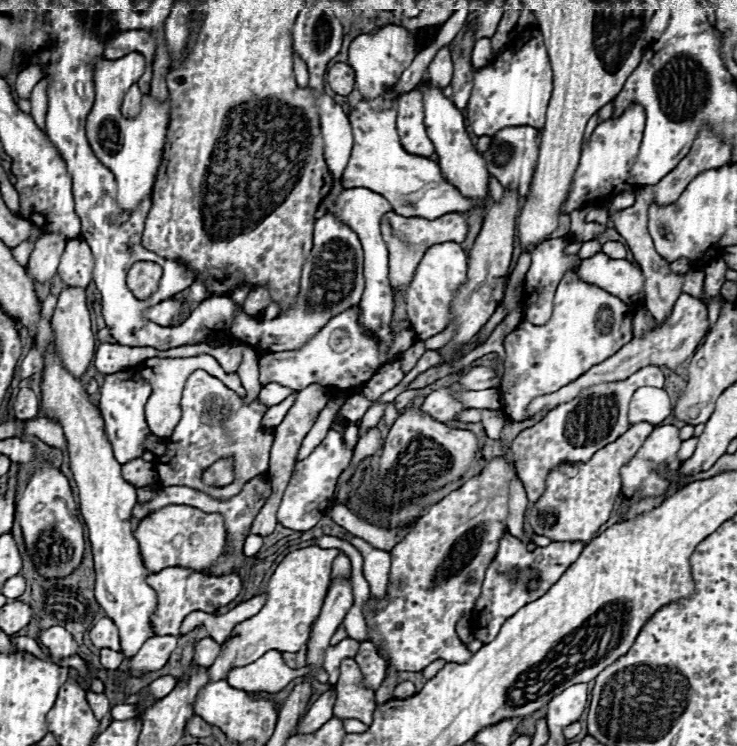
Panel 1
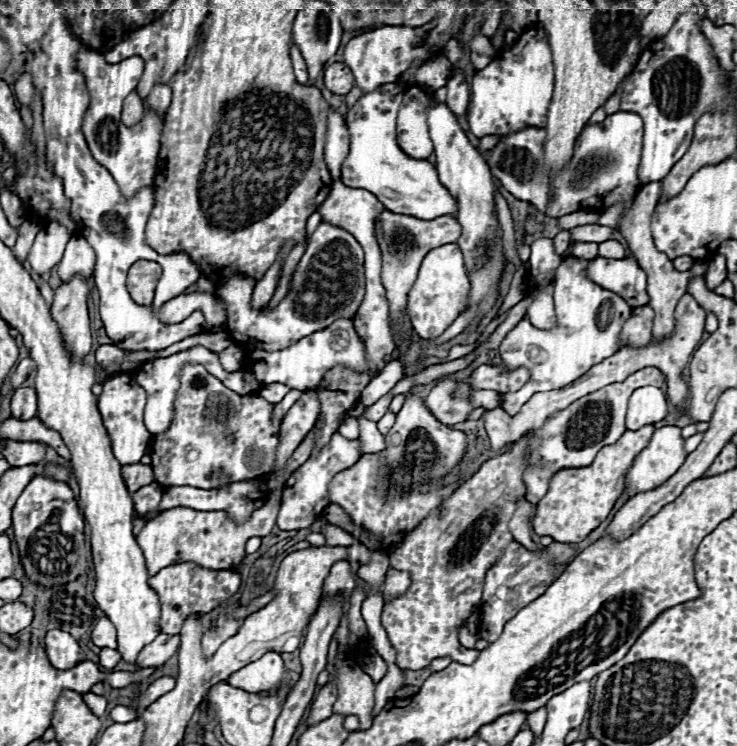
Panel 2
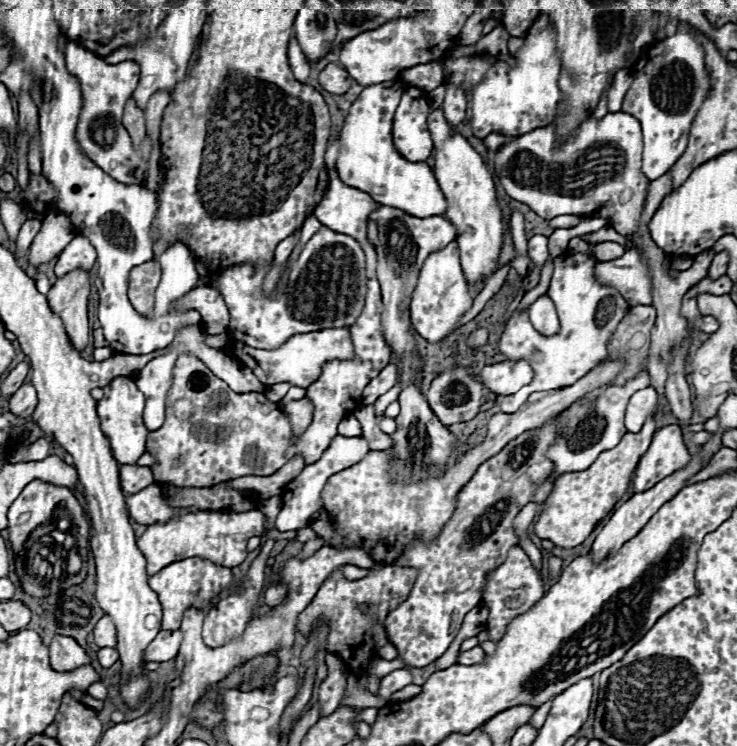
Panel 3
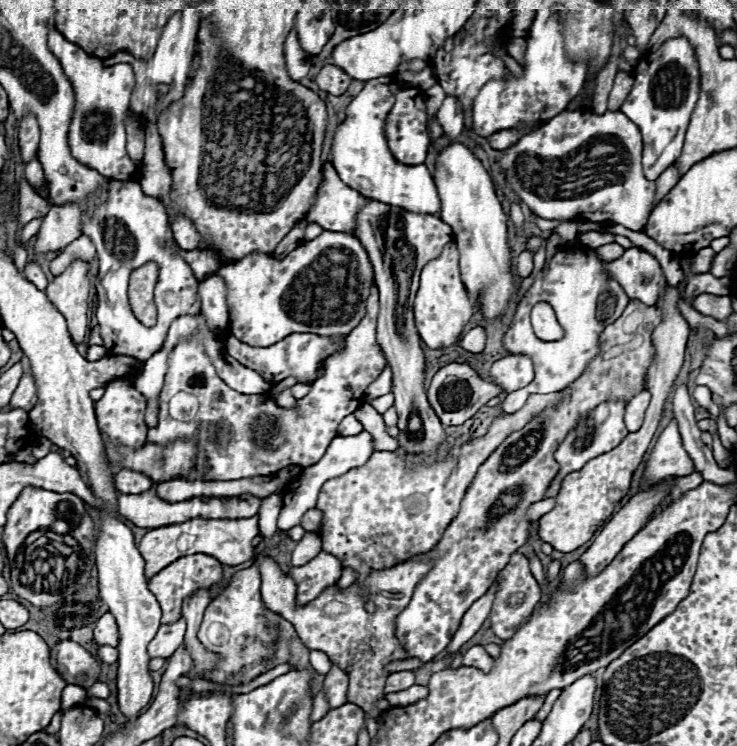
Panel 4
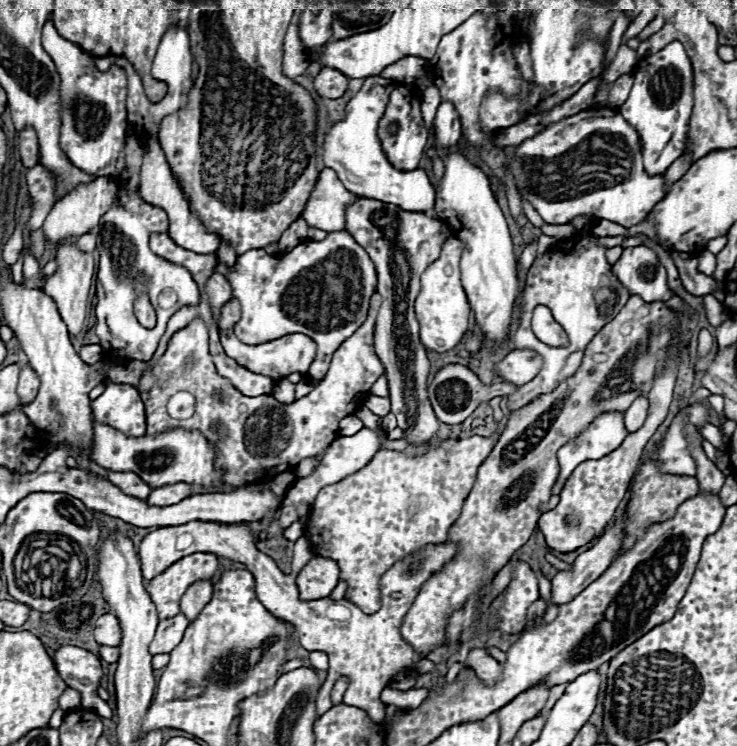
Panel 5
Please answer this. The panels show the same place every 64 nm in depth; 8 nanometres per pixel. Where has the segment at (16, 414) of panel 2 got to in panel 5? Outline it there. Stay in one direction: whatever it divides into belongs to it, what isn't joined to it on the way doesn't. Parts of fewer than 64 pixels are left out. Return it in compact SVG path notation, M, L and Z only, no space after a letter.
M24 366L20 370L20 380L18 380L18 396L20 396L22 404L30 404L36 398L38 386L40 386L38 374L30 366Z

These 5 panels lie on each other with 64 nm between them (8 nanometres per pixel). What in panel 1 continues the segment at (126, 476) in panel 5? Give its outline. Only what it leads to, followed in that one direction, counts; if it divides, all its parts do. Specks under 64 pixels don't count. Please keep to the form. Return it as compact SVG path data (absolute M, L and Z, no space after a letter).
M142 458L138 460L130 460L126 464L122 464L122 476L126 482L130 482L134 488L142 488L148 484L156 482L156 472L154 472L154 464L144 462Z

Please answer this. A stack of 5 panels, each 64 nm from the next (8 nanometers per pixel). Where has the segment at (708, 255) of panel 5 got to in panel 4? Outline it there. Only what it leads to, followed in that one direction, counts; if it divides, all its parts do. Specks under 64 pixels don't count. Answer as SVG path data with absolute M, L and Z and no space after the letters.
M704 248L702 252L698 252L698 254L694 256L694 266L692 266L692 272L696 272L696 274L710 272L712 262L714 262L714 250L712 250L712 248Z

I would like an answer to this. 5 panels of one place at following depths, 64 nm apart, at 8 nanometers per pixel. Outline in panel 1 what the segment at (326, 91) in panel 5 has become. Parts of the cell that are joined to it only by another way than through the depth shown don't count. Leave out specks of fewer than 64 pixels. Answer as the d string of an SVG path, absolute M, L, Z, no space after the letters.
M346 62L334 64L328 70L326 80L328 80L330 88L340 96L348 96L354 90L354 70Z

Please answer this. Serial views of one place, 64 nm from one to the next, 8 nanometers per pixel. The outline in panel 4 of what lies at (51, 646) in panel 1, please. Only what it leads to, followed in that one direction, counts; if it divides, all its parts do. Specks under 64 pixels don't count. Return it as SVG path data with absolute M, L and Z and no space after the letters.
M72 640L58 642L52 650L52 666L62 674L68 684L90 690L100 676L100 662Z

